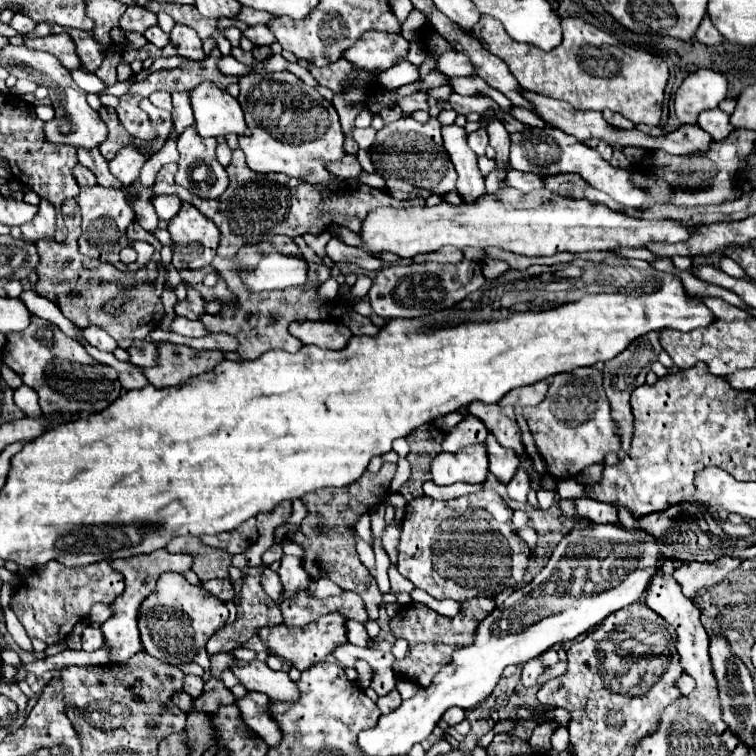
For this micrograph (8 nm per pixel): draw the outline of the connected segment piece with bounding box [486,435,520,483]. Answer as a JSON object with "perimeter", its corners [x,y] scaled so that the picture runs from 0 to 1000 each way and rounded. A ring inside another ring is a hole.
{"perimeter":[[[646,575],[643,581],[643,597],[646,597],[646,610],[648,610],[648,623],[664,636],[664,639],[672,639],[685,615],[688,615],[688,607],[680,602],[680,597],[664,591],[653,575]]]}

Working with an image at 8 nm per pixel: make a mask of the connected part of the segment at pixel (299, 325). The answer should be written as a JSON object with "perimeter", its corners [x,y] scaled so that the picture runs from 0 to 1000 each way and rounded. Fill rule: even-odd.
{"perimeter":[[[389,425],[384,440],[405,456],[421,456],[426,462],[450,464],[466,448],[466,438],[455,427],[442,425]]]}

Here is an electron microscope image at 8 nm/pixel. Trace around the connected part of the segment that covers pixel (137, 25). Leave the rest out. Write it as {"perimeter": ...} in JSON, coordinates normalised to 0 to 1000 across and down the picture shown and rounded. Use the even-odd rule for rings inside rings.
{"perimeter":[[[169,9],[167,17],[159,22],[159,36],[164,41],[190,44],[201,33],[206,33],[206,20],[190,9]]]}

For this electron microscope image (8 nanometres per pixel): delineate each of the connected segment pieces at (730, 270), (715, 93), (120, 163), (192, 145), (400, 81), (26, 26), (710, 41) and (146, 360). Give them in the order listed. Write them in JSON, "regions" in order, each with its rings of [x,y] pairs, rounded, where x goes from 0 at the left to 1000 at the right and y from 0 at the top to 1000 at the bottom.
{"regions":[[[[955,340],[955,343],[952,343],[952,351],[955,351],[955,358],[963,361],[966,366],[974,366],[974,369],[976,369],[976,366],[989,366],[989,364],[979,356],[979,351],[976,351],[974,345],[968,345],[966,340]]],[[[923,91],[910,99],[894,120],[892,147],[899,163],[921,163],[921,155],[934,144],[947,144],[960,128],[960,102],[942,91]]],[[[164,194],[146,213],[146,229],[161,242],[164,250],[169,250],[185,237],[185,224],[190,221],[190,216],[193,208],[188,202],[183,202],[177,194]]],[[[249,168],[246,176],[235,181],[235,200],[238,200],[238,213],[235,213],[233,242],[246,247],[262,261],[272,261],[272,263],[291,261],[302,247],[302,231],[286,210],[286,184],[267,184],[259,168]]],[[[532,81],[521,89],[516,89],[516,94],[508,94],[503,99],[503,112],[511,118],[524,118],[532,115],[537,110],[548,110],[553,107],[553,89],[545,86],[542,81]]],[[[21,17],[21,20],[16,22],[16,28],[13,28],[13,36],[21,38],[24,44],[42,44],[42,41],[48,38],[48,30],[45,30],[40,22]]],[[[934,22],[929,30],[926,30],[926,36],[923,36],[923,41],[921,41],[921,52],[926,54],[926,57],[931,57],[931,60],[947,60],[947,57],[952,57],[952,44],[942,36],[942,28]]],[[[177,451],[175,459],[169,459],[172,478],[185,485],[206,485],[209,483],[209,459],[206,454],[193,451]]]]}

